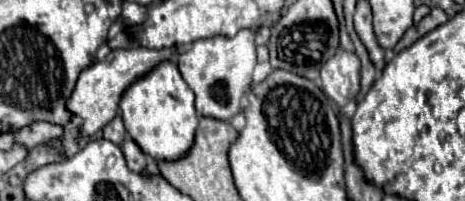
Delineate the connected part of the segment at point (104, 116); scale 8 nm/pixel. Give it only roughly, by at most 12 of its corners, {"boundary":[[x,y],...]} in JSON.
{"boundary":[[116,49],[86,67],[66,101],[92,137],[118,115],[126,87],[172,49]]}

